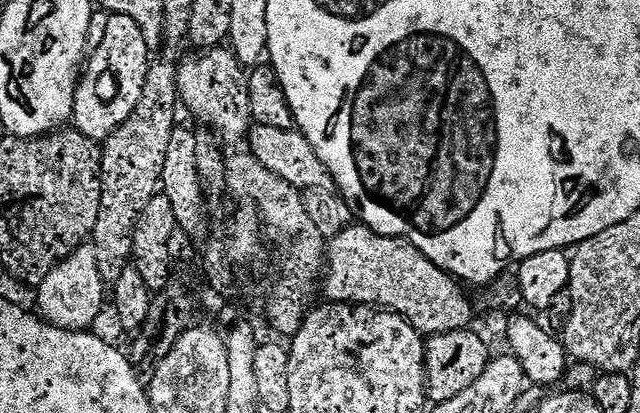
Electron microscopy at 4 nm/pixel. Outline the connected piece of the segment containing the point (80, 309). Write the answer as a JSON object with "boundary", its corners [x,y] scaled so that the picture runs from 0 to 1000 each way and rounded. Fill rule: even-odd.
{"boundary":[[[131,596],[92,642],[58,692],[61,746],[66,772],[92,794],[136,799],[142,782],[161,755],[161,688],[164,673],[152,644],[152,615],[147,598]]]}

